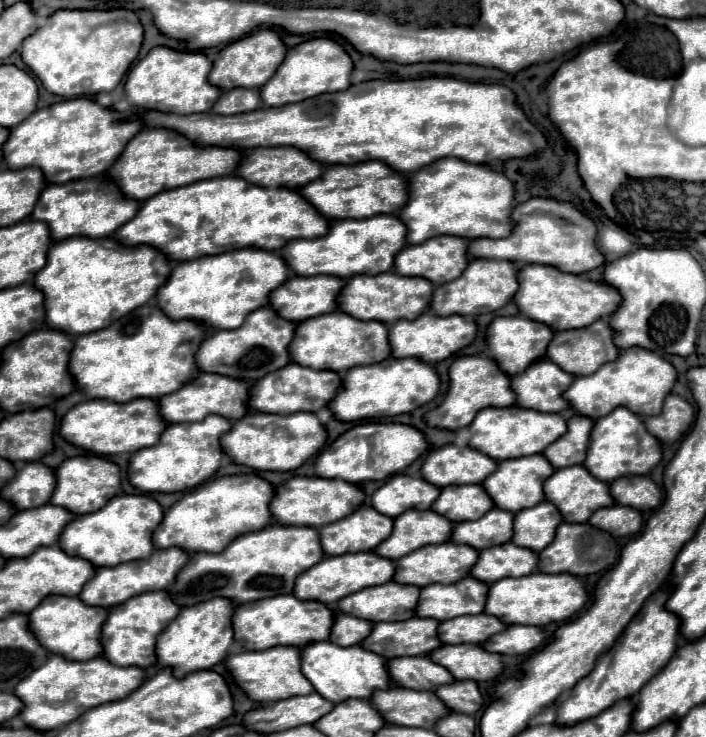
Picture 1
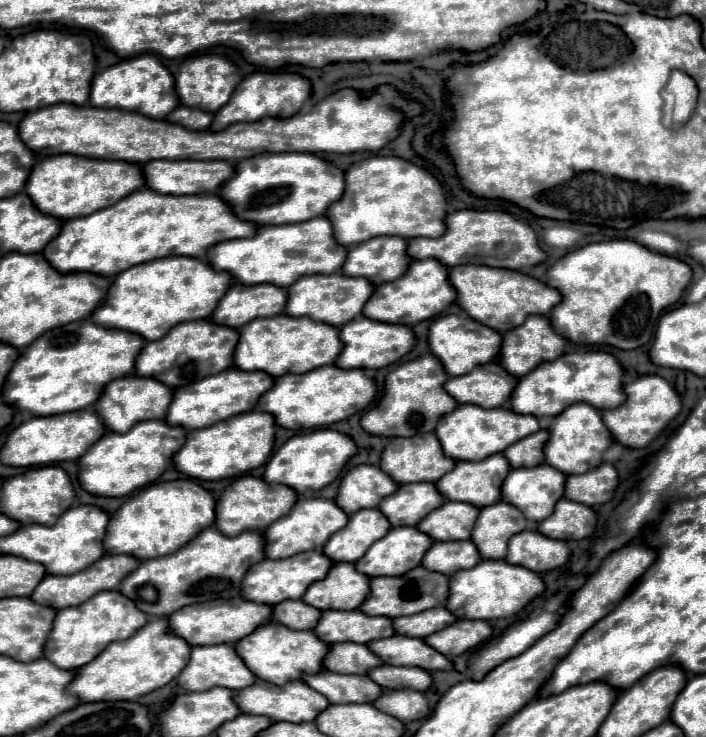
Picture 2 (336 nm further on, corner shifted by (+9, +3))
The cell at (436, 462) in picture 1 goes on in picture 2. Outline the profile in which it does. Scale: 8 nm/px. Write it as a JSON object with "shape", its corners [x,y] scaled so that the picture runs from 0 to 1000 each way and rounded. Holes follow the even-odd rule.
{"shape":[[[613,586],[591,589],[582,594],[557,594],[542,616],[540,616],[540,638],[548,640],[562,657],[582,657],[582,654],[619,654],[636,635],[642,635],[644,624],[636,624],[630,613],[625,613],[625,602],[619,602],[619,592]]]}

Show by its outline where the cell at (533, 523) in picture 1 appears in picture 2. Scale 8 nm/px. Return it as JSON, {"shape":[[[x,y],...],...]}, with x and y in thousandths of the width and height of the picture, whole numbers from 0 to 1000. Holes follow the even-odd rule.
{"shape":[[[707,681],[681,692],[667,733],[673,735],[681,757],[710,760],[715,757],[715,738],[721,738],[721,727],[729,727],[744,716],[746,706],[741,695],[727,689],[727,684]]]}

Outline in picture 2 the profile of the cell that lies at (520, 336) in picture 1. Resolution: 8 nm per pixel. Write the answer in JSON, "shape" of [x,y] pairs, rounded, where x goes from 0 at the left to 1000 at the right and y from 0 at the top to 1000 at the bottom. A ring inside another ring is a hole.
{"shape":[[[625,429],[608,445],[608,469],[613,480],[627,491],[636,510],[653,510],[667,505],[673,497],[690,494],[704,486],[704,472],[710,472],[710,453],[698,450],[698,445],[687,445],[676,440],[676,434],[664,429]]]}

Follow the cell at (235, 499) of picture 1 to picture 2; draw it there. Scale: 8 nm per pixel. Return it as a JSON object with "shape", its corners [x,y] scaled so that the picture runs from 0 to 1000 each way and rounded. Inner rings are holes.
{"shape":[[[245,651],[245,654],[222,654],[200,668],[194,668],[188,676],[183,676],[160,700],[152,714],[152,727],[146,733],[149,749],[154,752],[186,752],[197,760],[211,760],[217,754],[237,754],[239,749],[251,749],[256,738],[268,738],[285,716],[302,714],[302,684],[307,684],[305,673],[282,659],[276,651]]]}

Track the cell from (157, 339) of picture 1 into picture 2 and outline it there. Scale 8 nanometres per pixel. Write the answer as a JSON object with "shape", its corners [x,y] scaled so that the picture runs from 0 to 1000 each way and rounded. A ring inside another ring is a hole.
{"shape":[[[129,431],[69,448],[33,475],[10,510],[1,540],[13,551],[41,556],[50,564],[72,564],[132,551],[154,516],[188,507],[188,483],[194,483],[203,469],[205,461],[200,461],[200,456],[166,450],[166,445],[143,445],[132,440]]]}

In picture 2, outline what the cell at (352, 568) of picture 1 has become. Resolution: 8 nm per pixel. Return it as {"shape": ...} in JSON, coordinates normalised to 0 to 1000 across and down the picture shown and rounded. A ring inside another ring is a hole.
{"shape":[[[455,746],[426,749],[401,760],[375,757],[373,763],[358,765],[358,771],[353,771],[353,776],[347,779],[347,787],[341,795],[344,811],[367,820],[381,820],[381,822],[390,822],[401,814],[424,814],[429,811],[429,806],[443,790],[458,787],[466,779],[466,771],[472,771],[472,763]]]}

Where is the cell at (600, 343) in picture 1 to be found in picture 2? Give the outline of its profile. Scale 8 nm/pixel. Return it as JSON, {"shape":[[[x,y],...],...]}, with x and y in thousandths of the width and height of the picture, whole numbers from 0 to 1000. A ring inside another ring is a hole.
{"shape":[[[749,429],[738,442],[715,450],[707,494],[727,510],[744,510],[744,505],[749,505],[749,499],[761,499],[766,488],[789,488],[789,483],[800,478],[800,469],[803,469],[803,461],[797,456],[789,456],[789,450],[778,445],[775,429]]]}

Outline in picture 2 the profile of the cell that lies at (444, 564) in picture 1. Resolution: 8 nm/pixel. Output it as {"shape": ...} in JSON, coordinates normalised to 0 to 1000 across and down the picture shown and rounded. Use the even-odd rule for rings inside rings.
{"shape":[[[568,714],[554,716],[551,725],[534,733],[517,754],[503,765],[503,771],[525,784],[531,782],[571,782],[574,776],[591,771],[602,749],[613,741],[613,733],[591,716]]]}

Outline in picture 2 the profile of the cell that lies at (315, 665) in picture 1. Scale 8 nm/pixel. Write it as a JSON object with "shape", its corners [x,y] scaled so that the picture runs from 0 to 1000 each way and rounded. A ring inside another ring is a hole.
{"shape":[[[384,844],[375,849],[367,849],[358,860],[347,863],[336,871],[333,882],[347,896],[347,901],[367,917],[370,923],[381,923],[384,928],[404,928],[404,923],[429,923],[432,915],[449,915],[458,912],[458,896],[466,887],[466,874],[458,868],[449,868],[443,858],[424,858],[404,852],[401,847]]]}

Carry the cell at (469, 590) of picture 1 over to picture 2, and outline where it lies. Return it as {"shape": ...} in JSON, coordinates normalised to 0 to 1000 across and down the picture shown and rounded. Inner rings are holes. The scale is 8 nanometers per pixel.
{"shape":[[[585,771],[571,782],[551,784],[528,784],[525,787],[525,806],[514,817],[511,828],[523,836],[548,836],[548,839],[565,839],[565,836],[579,836],[579,833],[593,833],[608,825],[627,822],[630,814],[636,811],[636,784],[625,782],[622,776],[608,776],[605,771]]]}

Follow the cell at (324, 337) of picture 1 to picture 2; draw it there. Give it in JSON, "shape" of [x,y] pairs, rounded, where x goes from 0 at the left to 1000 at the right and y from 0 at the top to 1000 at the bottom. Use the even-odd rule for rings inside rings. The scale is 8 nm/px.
{"shape":[[[384,429],[364,431],[339,445],[339,467],[333,475],[336,499],[341,502],[373,502],[387,513],[404,507],[426,507],[443,499],[472,494],[477,478],[483,478],[483,461],[477,461],[477,445],[469,440],[449,440],[443,434],[426,434],[418,429]]]}

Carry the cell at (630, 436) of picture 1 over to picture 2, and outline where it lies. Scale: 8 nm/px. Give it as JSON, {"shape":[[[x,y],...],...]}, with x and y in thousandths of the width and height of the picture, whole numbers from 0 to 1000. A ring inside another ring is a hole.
{"shape":[[[812,548],[797,562],[786,564],[778,578],[778,600],[772,605],[772,624],[800,643],[829,643],[854,627],[854,613],[868,602],[868,592],[854,575],[851,559],[837,548]]]}

